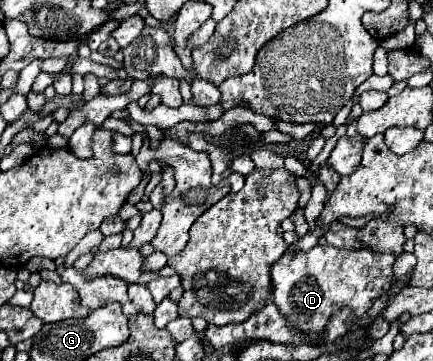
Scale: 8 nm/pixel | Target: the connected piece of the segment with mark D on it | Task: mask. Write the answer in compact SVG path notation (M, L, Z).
M316 246L308 252L286 250L270 268L274 284L274 304L286 314L288 324L298 330L290 344L308 342L306 332L320 332L334 310L350 306L356 316L368 312L372 300L386 294L392 286L394 256L370 250L344 250L334 246Z

